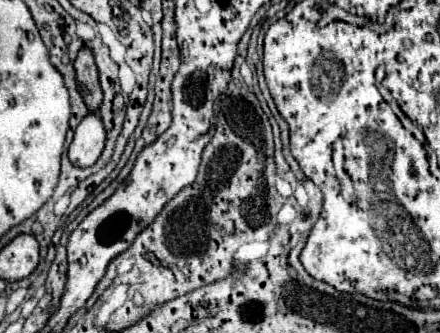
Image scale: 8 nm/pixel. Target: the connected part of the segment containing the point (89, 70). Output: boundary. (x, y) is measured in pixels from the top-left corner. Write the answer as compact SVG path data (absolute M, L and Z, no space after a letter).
M82 48L74 60L74 70L76 70L76 80L78 80L78 90L88 106L90 112L98 110L102 102L102 88L98 82L98 68L94 62L94 56L90 48Z

